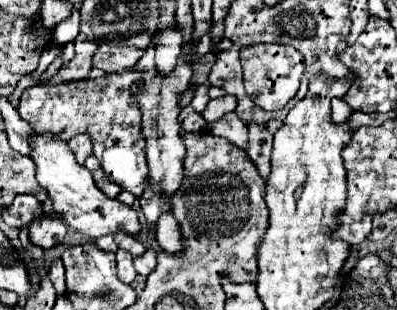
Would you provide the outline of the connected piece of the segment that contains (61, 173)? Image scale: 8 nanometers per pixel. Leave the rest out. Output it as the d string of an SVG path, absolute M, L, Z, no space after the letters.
M35 135L31 137L31 149L33 149L31 159L37 165L37 179L41 187L49 193L55 215L61 217L65 225L69 225L79 233L85 233L91 239L99 239L115 233L127 233L139 237L143 233L143 225L139 223L137 213L131 207L119 203L117 199L109 199L95 185L93 175L75 161L65 141L55 139L53 135Z

